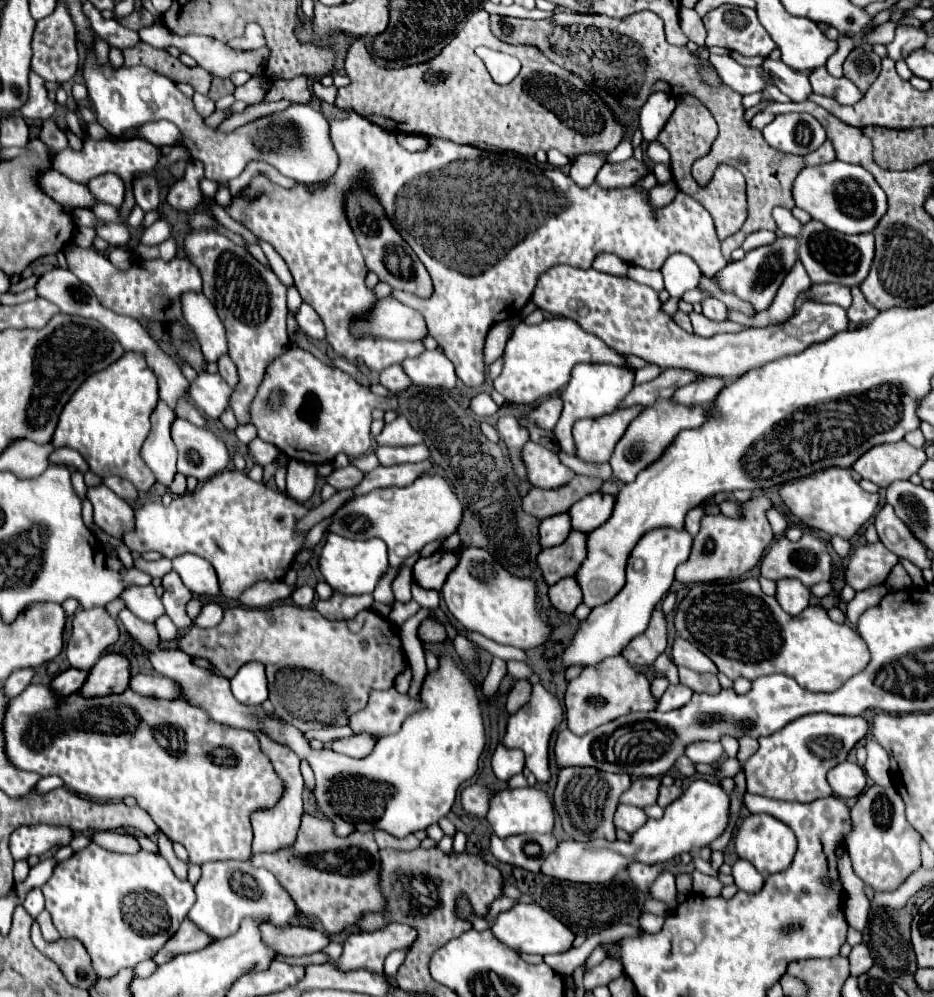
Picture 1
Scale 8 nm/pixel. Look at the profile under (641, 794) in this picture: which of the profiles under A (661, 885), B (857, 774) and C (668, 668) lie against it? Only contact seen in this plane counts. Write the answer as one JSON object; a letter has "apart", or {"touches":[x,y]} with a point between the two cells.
{"A":"apart","B":"apart","C":"apart"}

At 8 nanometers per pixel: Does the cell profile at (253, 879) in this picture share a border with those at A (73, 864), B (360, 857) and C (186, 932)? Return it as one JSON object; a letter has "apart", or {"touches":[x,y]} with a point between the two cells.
{"A":{"touches":[194,902]},"B":{"touches":[277,882]},"C":{"touches":[200,927]}}

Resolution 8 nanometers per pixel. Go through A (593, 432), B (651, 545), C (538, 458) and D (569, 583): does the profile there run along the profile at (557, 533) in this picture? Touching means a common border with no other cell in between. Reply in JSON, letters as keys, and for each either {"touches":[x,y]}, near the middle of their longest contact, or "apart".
{"A":"apart","B":"apart","C":"apart","D":"apart"}

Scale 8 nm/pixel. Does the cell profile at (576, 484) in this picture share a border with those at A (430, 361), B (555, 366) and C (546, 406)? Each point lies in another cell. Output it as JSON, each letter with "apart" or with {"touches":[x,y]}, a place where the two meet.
{"A":"apart","B":"apart","C":"apart"}

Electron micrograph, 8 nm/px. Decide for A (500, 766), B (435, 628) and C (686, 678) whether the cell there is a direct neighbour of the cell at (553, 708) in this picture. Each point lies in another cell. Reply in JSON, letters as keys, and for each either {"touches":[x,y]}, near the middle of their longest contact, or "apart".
{"A":{"touches":[517,750]},"B":"apart","C":"apart"}

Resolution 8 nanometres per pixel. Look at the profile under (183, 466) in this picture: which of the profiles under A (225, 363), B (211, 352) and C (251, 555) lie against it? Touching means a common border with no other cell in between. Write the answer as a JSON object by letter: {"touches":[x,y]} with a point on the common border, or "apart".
{"A":"apart","B":"apart","C":{"touches":[214,475]}}

